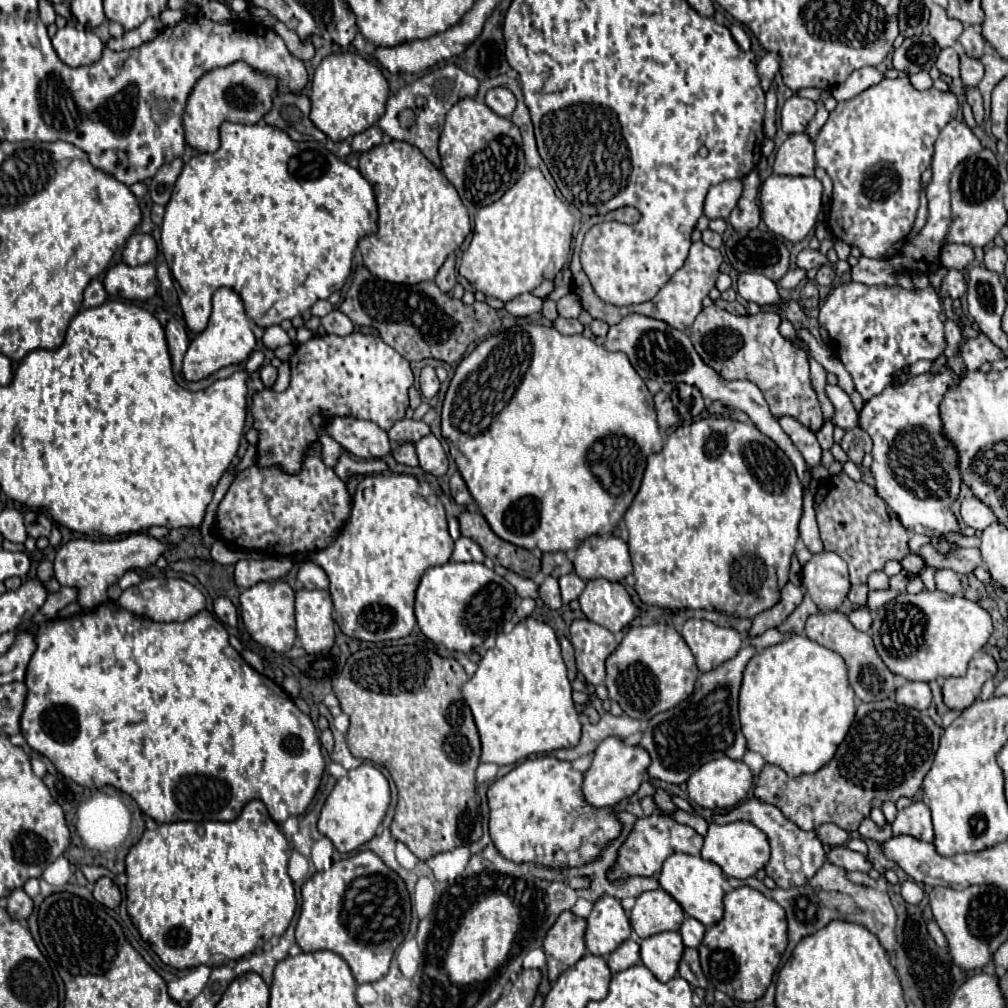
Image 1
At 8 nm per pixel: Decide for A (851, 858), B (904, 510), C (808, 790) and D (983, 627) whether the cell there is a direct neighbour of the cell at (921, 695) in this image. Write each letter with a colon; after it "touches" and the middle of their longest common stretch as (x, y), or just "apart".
A: apart
B: apart
C: touches (909, 707)
D: touches (916, 681)

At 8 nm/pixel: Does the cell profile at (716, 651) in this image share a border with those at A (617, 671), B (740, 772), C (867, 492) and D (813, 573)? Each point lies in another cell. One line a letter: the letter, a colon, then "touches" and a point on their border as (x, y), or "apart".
A: touches (689, 650)
B: apart
C: apart
D: apart

